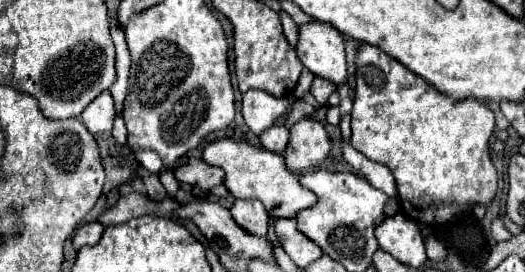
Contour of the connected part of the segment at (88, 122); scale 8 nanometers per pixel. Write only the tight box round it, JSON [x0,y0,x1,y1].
[81,90,115,136]

